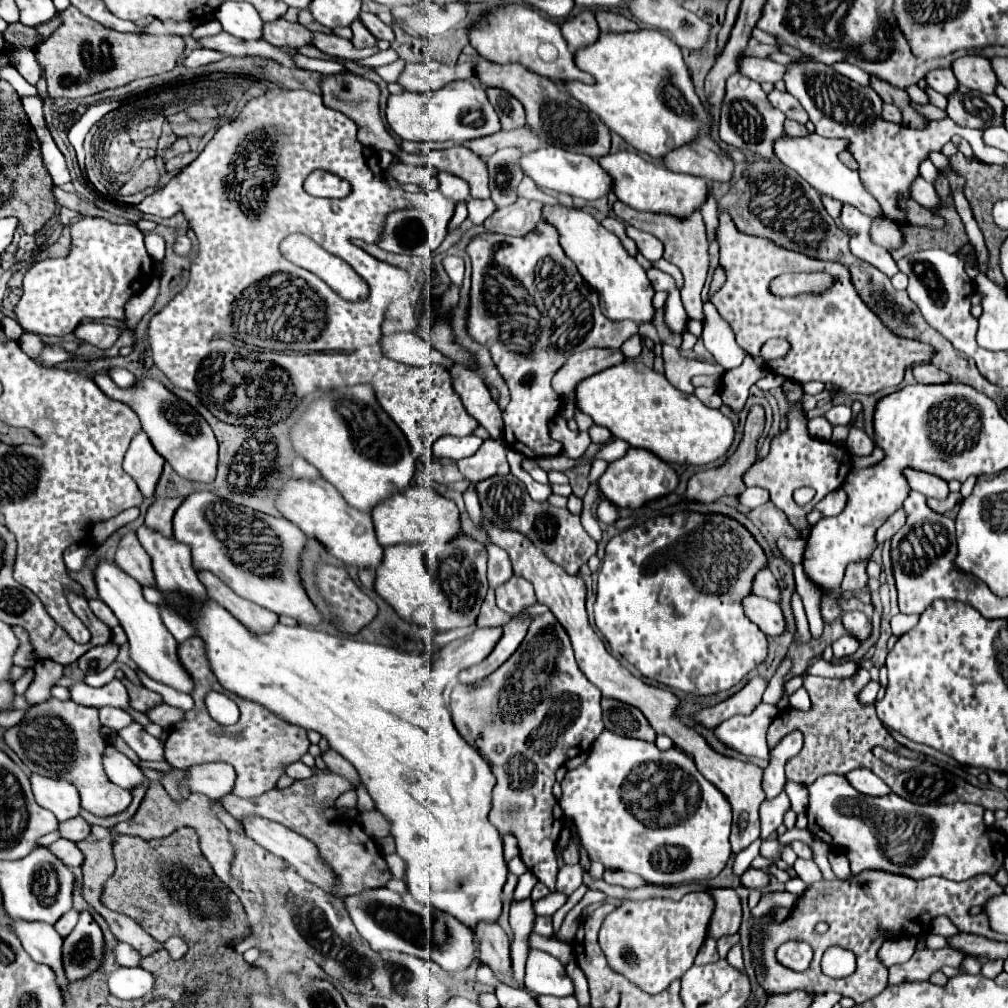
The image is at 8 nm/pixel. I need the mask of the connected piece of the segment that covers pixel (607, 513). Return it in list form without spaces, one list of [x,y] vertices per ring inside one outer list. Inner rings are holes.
[[[609,500],[599,502],[599,506],[597,506],[597,520],[603,522],[603,524],[613,524],[617,520],[617,508]]]

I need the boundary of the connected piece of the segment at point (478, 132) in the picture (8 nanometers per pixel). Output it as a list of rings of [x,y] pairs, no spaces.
[[[471,80],[449,82],[449,86],[443,86],[441,90],[433,90],[425,94],[403,92],[399,96],[389,96],[385,118],[391,130],[401,140],[415,140],[415,142],[453,140],[461,144],[465,140],[489,136],[501,130],[499,116],[495,114],[491,102],[487,100],[483,86],[473,84]]]

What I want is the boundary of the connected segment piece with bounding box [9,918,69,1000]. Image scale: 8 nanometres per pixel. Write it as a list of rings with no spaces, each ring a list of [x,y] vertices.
[[[9,918],[9,926],[13,930],[15,936],[19,936],[21,944],[25,946],[27,954],[41,962],[41,964],[49,964],[59,980],[59,986],[65,994],[65,1000],[69,1000],[67,994],[67,978],[63,974],[63,966],[61,966],[61,942],[63,938],[57,934],[53,924],[47,922],[27,922],[27,920],[13,920]]]

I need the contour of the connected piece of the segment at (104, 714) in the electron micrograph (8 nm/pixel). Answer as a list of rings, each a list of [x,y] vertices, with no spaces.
[[[101,708],[99,710],[99,720],[103,726],[119,732],[123,728],[127,728],[129,724],[133,724],[133,716],[129,712],[123,712],[123,710],[117,710],[117,708]]]

